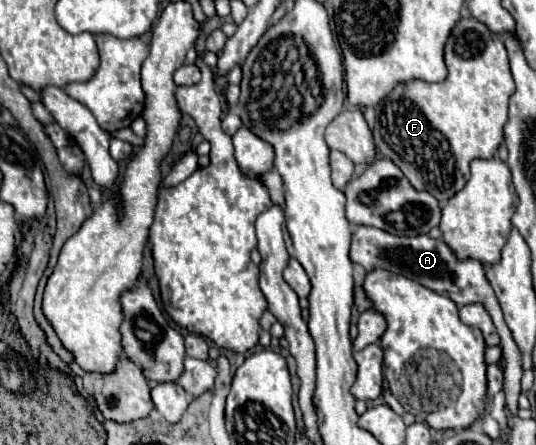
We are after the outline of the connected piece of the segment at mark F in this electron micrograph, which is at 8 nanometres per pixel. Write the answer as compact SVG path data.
M472 16L458 20L458 24L452 28L452 34L444 46L444 60L448 68L446 80L434 84L414 80L394 86L394 90L382 102L378 102L378 106L374 106L376 124L372 130L380 152L404 172L410 184L418 190L430 192L442 204L466 184L470 176L470 160L492 158L496 154L504 140L502 128L508 116L508 98L514 92L514 80L508 68L508 56L502 38Z

